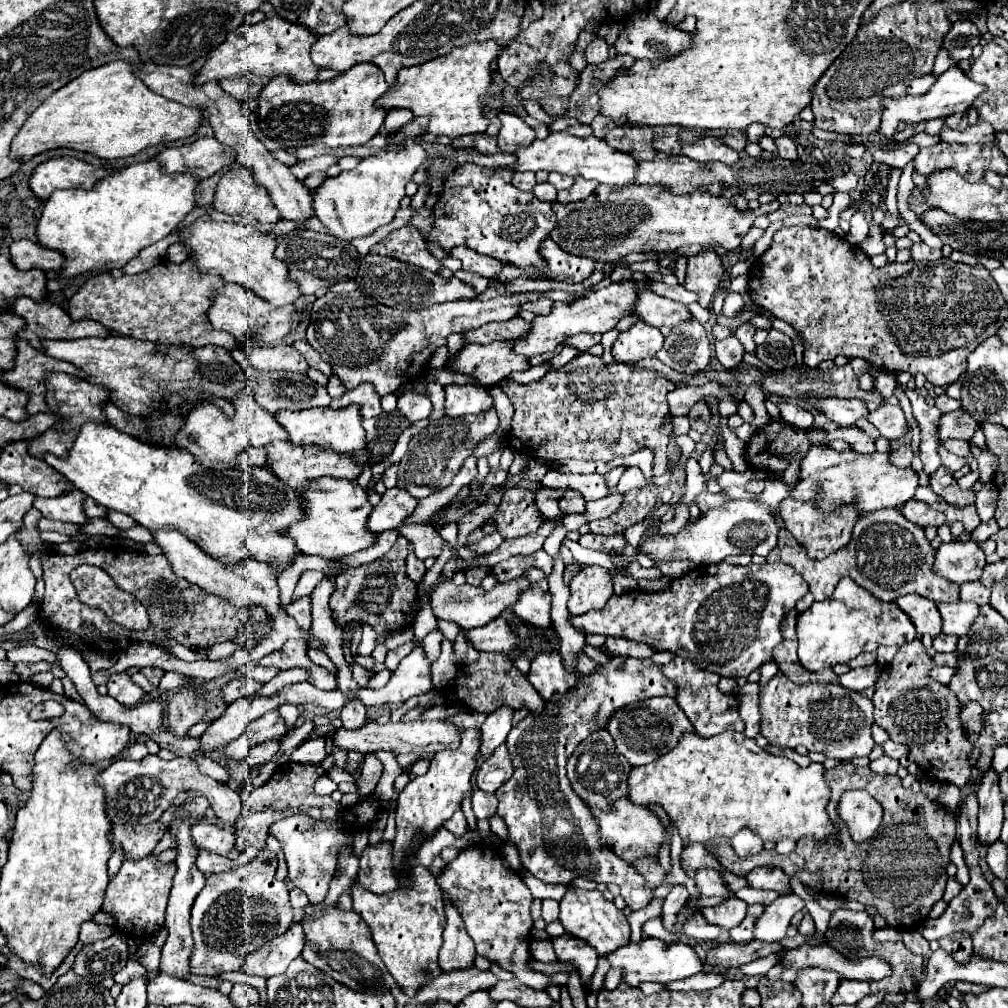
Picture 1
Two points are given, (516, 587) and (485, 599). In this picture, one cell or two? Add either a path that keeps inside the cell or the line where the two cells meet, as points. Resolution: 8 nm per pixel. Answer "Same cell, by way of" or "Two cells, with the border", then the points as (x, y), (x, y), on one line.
Same cell, by way of (501, 594)

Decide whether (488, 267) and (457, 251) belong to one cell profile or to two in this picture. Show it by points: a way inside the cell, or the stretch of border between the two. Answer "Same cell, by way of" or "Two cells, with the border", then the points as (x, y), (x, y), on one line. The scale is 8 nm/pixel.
Same cell, by way of (473, 256)

